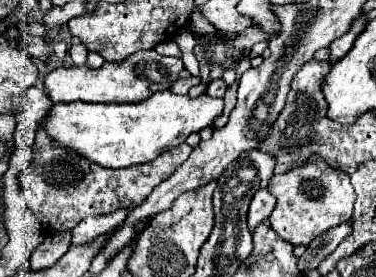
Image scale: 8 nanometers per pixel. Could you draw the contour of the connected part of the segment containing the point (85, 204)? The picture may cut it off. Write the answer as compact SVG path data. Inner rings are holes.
M38 128L34 158L20 176L22 196L28 200L30 212L36 214L36 218L40 218L40 222L46 226L46 232L72 230L80 220L88 216L110 214L118 208L134 210L160 182L164 182L182 162L186 162L190 152L192 148L182 142L180 146L166 150L164 154L160 154L160 158L144 166L130 166L128 170L108 170L104 166L98 166L96 162L82 158L74 150L56 146L54 140L44 132L44 128Z

